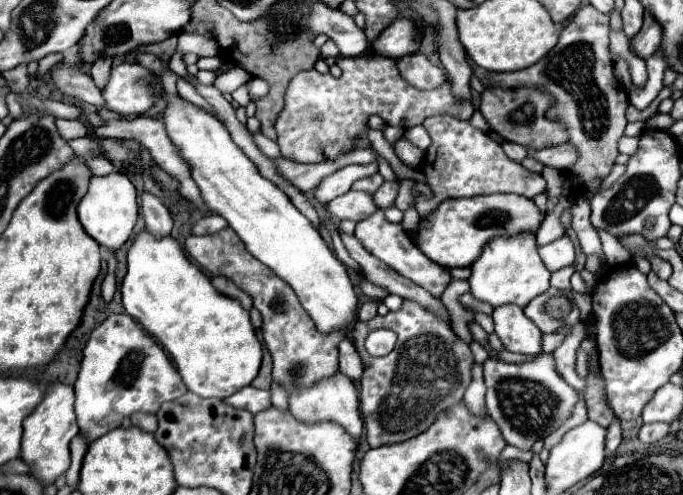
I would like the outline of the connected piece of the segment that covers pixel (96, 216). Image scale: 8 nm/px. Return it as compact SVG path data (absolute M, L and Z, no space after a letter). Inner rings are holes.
M109 173L105 177L91 177L87 195L77 205L79 221L89 237L93 237L101 247L109 251L117 251L131 235L137 217L139 217L139 205L137 205L137 191L133 183L123 173Z

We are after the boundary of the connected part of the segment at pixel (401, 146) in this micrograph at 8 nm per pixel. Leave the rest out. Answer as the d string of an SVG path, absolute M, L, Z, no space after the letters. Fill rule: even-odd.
M405 137L399 139L399 141L395 141L395 143L393 143L393 149L395 149L397 157L399 157L405 165L409 165L409 167L419 167L419 165L423 163L423 155L425 155L425 153L423 153L419 147L415 147L411 141L407 141Z

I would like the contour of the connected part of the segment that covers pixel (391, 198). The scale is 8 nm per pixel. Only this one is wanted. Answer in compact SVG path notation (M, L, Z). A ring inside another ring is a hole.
M385 181L385 183L379 187L379 191L373 195L377 209L385 211L387 207L391 207L391 205L395 203L397 191L399 191L399 181Z

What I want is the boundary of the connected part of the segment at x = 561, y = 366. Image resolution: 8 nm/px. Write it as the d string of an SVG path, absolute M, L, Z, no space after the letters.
M579 321L575 325L569 325L569 335L565 339L565 343L555 349L555 361L557 361L557 371L561 373L561 377L577 391L581 391L585 387L585 379L577 375L575 371L575 351L577 347L581 345L581 341L587 337L587 329L585 329L585 323Z

